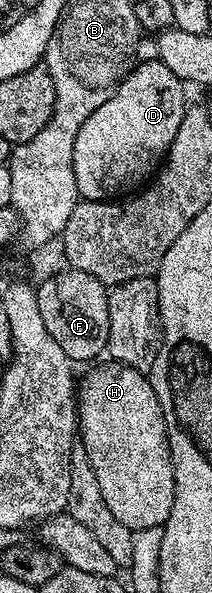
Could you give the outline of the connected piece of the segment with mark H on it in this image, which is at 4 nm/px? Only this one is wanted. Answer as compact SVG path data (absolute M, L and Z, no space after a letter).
M114 361L100 362L84 379L77 383L77 435L85 453L89 453L89 465L97 473L97 485L101 485L101 497L113 512L113 517L133 531L162 527L173 509L175 496L175 470L167 440L167 426L155 386L144 372Z

